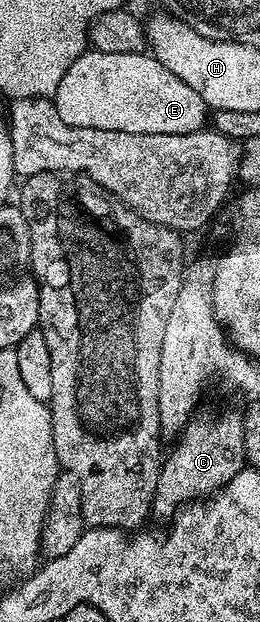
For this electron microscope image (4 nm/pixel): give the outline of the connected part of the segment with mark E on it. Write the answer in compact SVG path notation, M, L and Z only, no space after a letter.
M86 49L64 73L53 103L60 118L71 127L103 128L135 135L187 135L204 129L209 120L209 107L203 98L147 52L109 53Z

